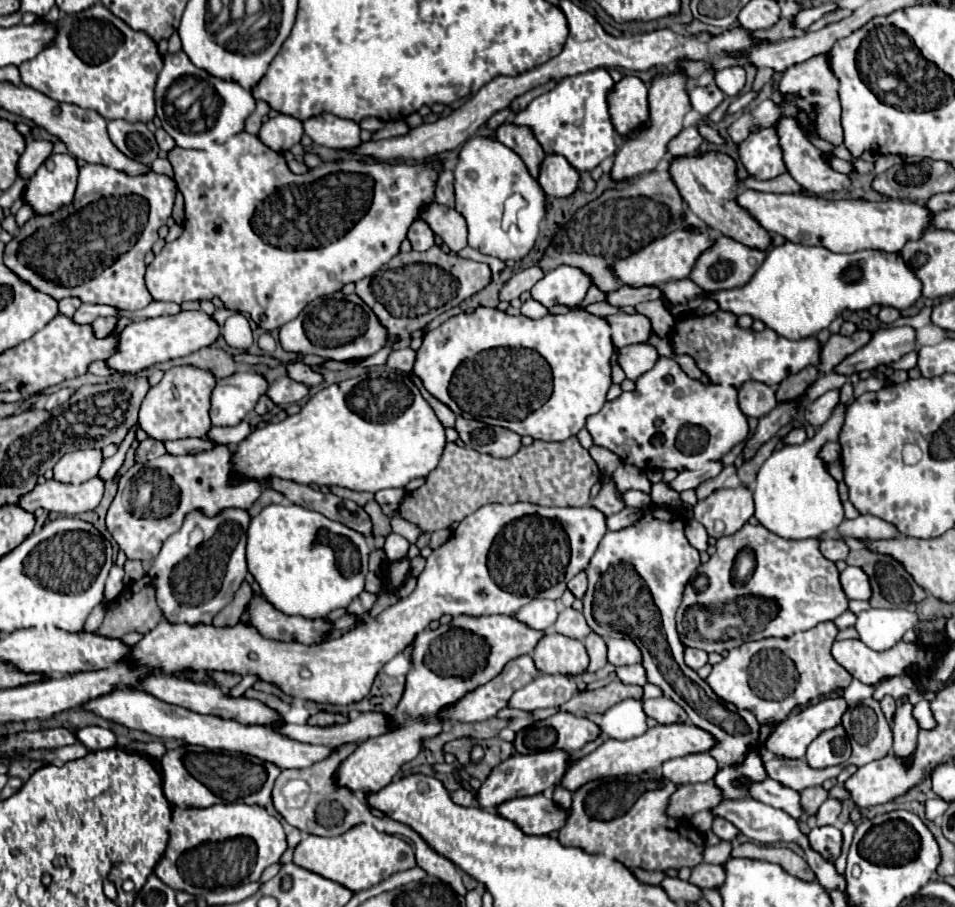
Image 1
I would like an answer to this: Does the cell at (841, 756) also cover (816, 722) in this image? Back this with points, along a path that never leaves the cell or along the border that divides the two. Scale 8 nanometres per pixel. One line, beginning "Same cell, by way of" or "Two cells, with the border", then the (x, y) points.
Two cells, with the border (805, 760), (809, 744), (821, 732), (842, 725)

